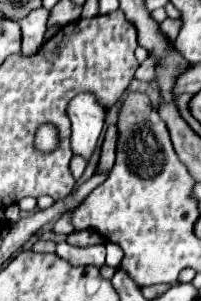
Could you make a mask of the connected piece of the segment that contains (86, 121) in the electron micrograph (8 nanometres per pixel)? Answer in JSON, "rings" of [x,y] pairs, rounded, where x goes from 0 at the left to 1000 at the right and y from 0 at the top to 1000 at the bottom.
{"rings":[[[398,309],[348,336],[338,389],[358,402],[358,502],[448,535],[517,422],[517,362],[458,309]]]}

